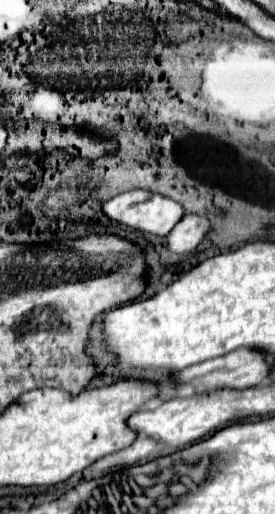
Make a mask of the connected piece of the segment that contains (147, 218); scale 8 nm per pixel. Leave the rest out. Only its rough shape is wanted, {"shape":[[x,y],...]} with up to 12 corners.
{"shape":[[131,190],[107,200],[117,224],[167,236],[185,210],[171,198]]}

